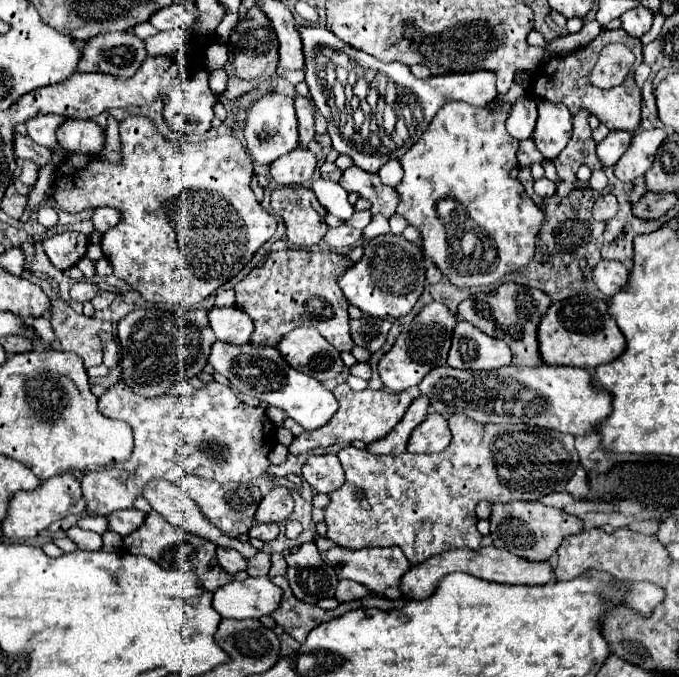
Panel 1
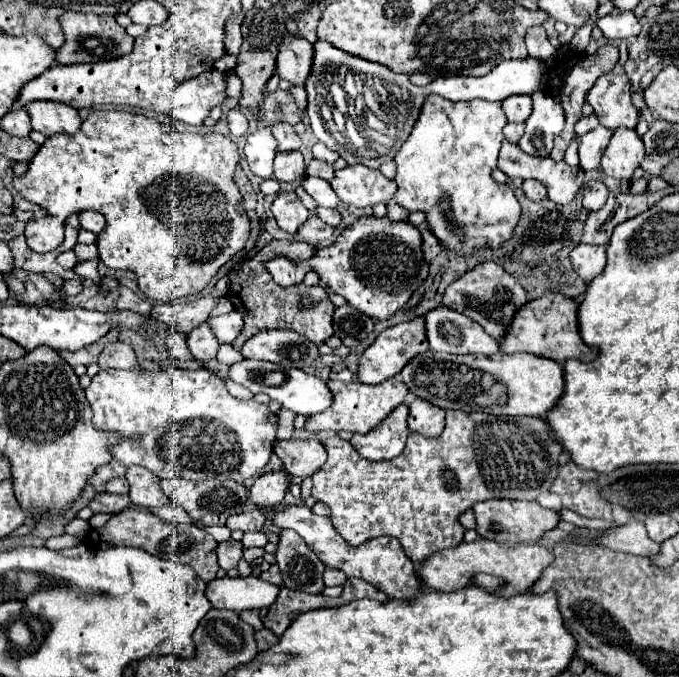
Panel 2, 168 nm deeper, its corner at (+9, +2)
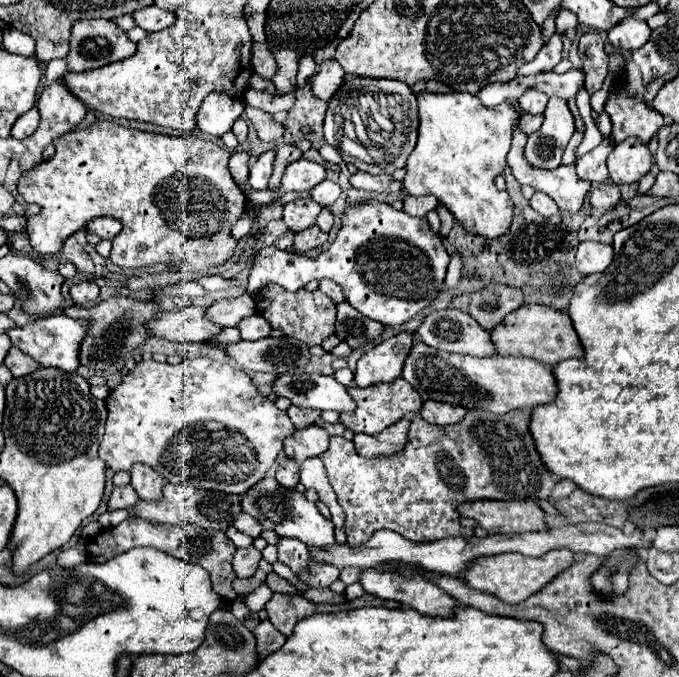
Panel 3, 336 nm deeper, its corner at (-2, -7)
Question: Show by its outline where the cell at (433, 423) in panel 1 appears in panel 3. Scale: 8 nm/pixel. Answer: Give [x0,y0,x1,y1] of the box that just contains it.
[421,400,467,426]

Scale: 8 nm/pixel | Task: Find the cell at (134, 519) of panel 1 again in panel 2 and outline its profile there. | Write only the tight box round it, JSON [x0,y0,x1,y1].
[90,493,130,515]

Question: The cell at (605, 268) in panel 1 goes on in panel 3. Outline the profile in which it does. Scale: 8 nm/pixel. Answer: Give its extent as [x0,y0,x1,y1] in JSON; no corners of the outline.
[577,242,613,276]

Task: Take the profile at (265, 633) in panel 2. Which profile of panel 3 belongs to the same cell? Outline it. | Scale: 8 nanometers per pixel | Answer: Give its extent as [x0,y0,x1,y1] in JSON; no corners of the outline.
[253,620,287,658]

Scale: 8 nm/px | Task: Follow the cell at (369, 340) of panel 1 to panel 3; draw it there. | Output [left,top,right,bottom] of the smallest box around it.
[335,302,383,348]

